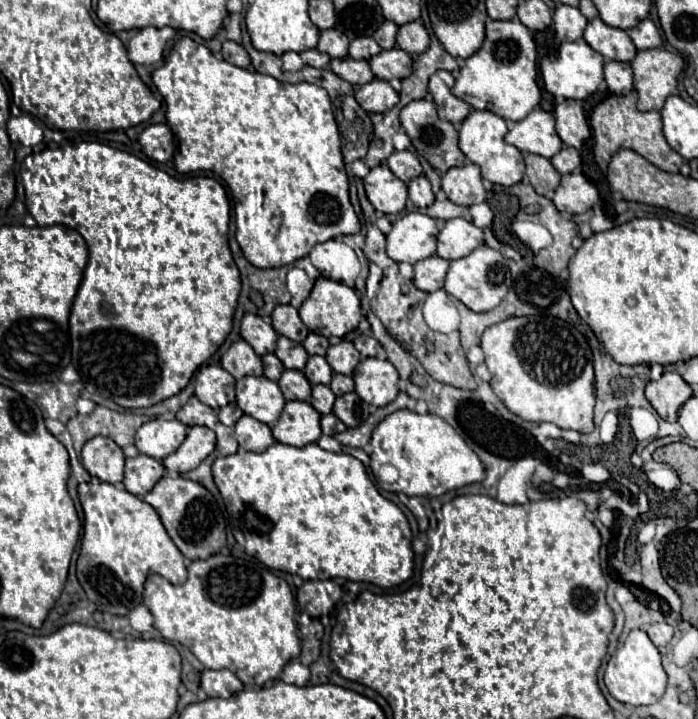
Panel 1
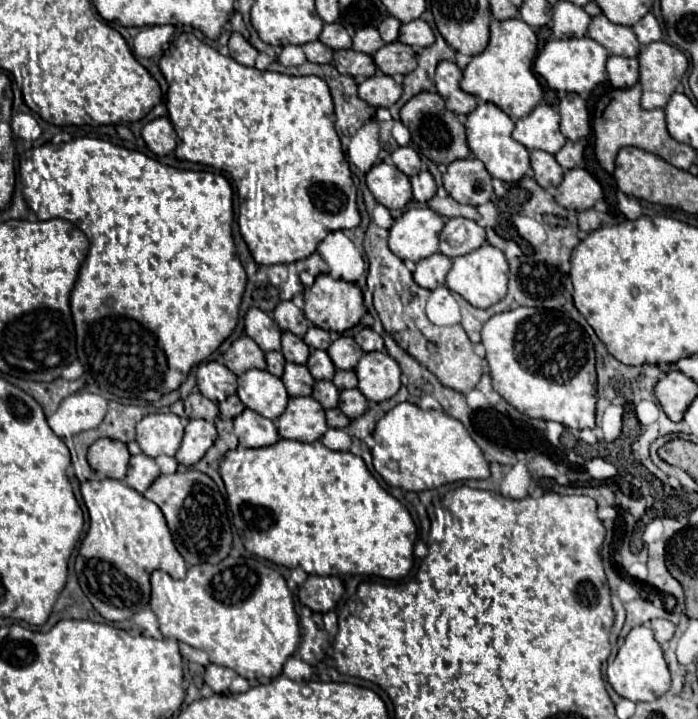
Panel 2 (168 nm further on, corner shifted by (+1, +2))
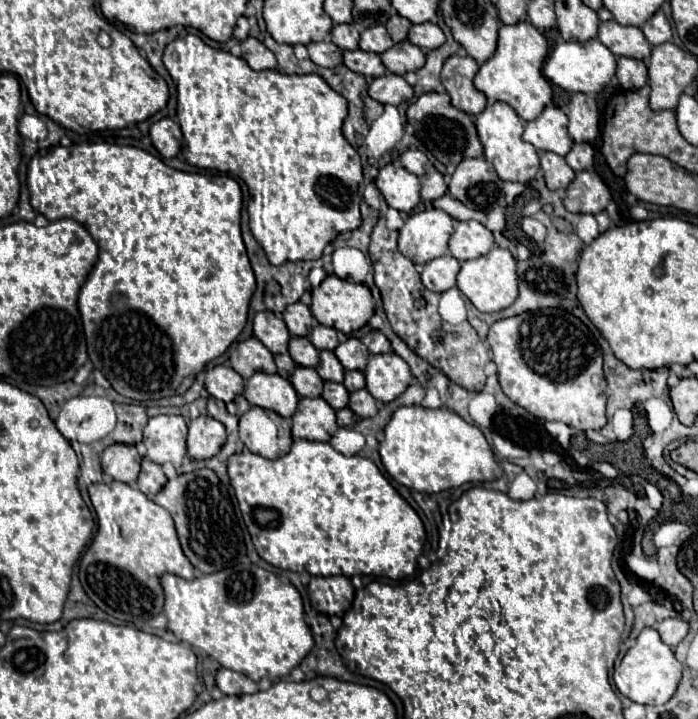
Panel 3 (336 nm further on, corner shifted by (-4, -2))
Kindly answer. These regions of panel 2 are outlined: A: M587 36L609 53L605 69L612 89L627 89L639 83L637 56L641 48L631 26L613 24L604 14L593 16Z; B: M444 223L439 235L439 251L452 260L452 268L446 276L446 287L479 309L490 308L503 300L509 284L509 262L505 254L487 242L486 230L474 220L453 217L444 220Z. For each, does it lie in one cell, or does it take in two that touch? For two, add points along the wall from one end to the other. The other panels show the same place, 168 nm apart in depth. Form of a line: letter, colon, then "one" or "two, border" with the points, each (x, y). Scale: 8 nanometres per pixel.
A: two, border (609, 55), (623, 55), (636, 59)
B: two, border (486, 242), (467, 253), (450, 258)

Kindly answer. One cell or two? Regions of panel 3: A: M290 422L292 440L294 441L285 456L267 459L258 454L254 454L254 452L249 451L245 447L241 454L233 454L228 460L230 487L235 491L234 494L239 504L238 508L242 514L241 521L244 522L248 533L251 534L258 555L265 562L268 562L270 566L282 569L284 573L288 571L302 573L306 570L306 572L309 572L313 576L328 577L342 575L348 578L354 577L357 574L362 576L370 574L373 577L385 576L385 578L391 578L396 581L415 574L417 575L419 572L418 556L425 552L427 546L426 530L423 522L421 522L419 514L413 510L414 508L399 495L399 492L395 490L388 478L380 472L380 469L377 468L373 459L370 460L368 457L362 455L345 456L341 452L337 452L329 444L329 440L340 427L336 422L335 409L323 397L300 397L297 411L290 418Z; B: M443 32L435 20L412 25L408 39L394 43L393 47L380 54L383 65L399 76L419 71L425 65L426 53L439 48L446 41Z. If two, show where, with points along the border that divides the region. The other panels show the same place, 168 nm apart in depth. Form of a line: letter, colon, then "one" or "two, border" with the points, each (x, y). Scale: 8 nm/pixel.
A: two, border (294, 441), (296, 439), (310, 439), (328, 442)
B: two, border (407, 39), (417, 45), (426, 52)

